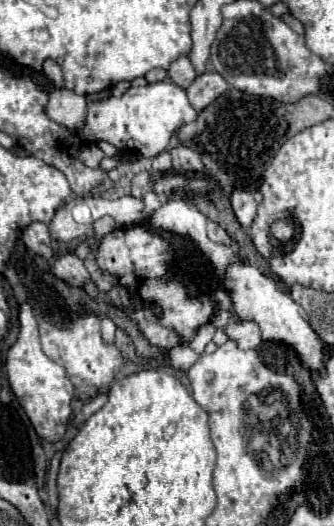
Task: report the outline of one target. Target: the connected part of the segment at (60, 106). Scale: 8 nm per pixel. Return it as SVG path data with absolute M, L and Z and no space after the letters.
M54 89L50 93L46 105L46 117L52 119L54 123L70 131L82 131L86 115L88 115L88 103L82 95L74 95L68 89Z

